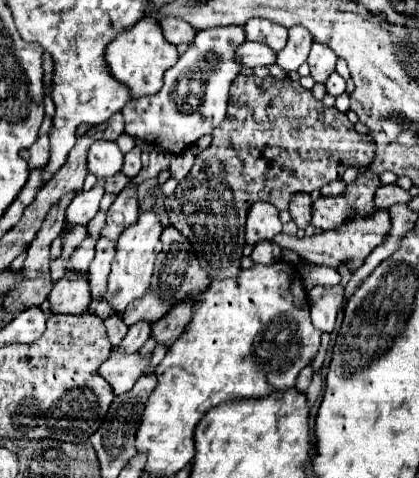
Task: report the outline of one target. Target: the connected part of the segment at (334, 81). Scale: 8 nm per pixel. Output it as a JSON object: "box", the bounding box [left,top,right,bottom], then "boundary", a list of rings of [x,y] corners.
{"box":[325,73,345,97],"boundary":[[[331,73],[329,79],[325,81],[325,87],[327,87],[327,93],[337,97],[337,95],[341,95],[345,91],[345,79],[339,73]]]}

